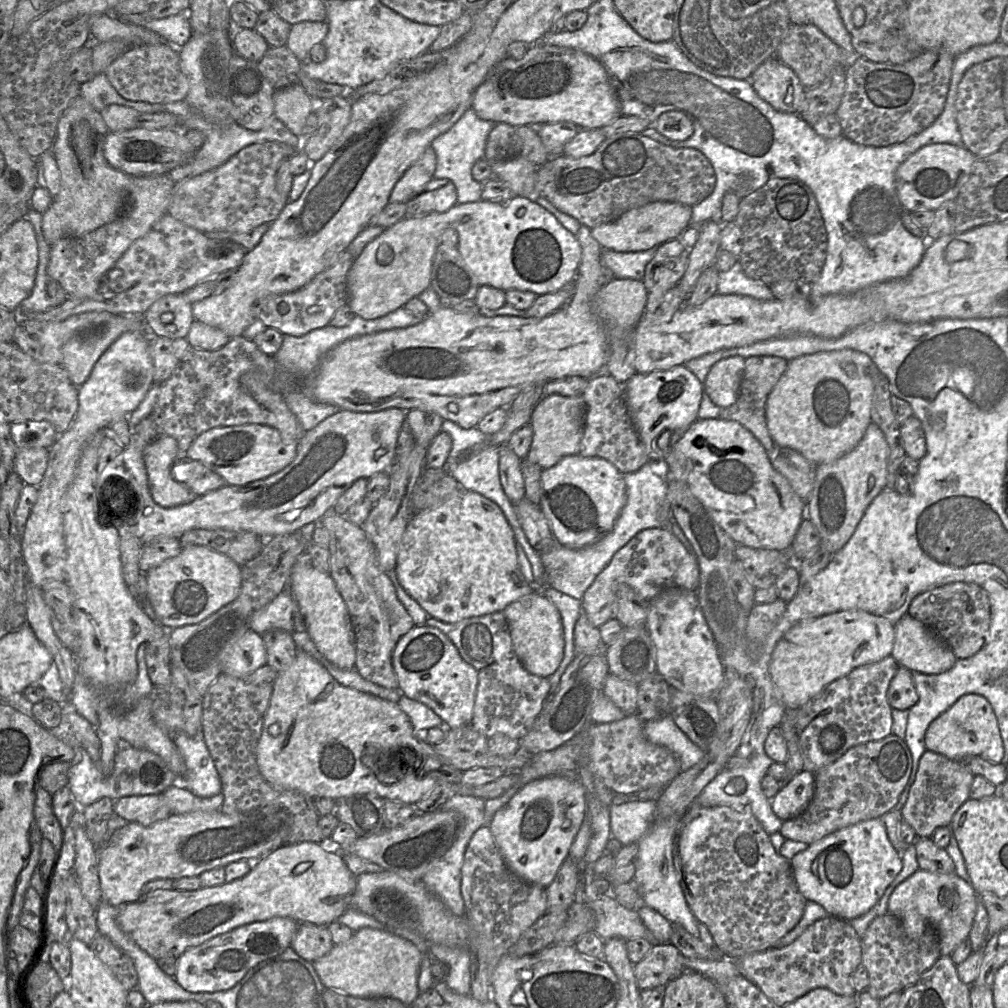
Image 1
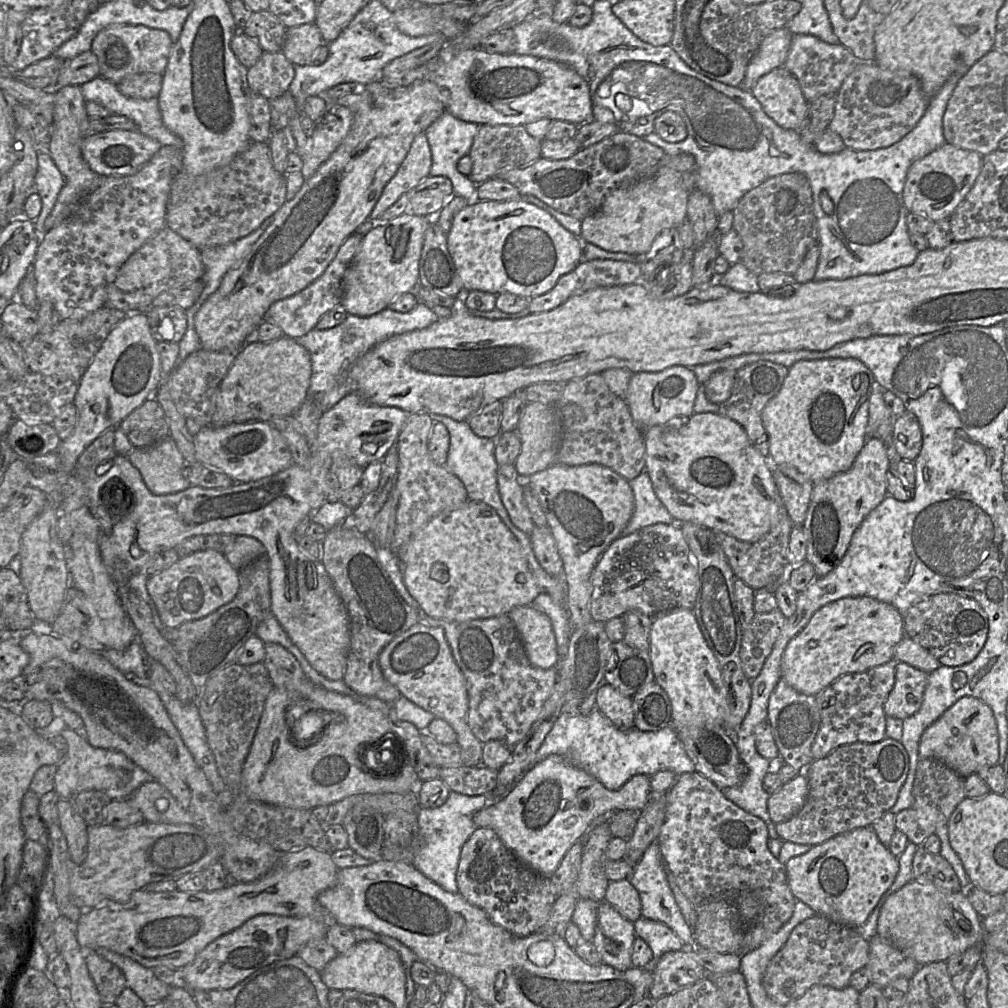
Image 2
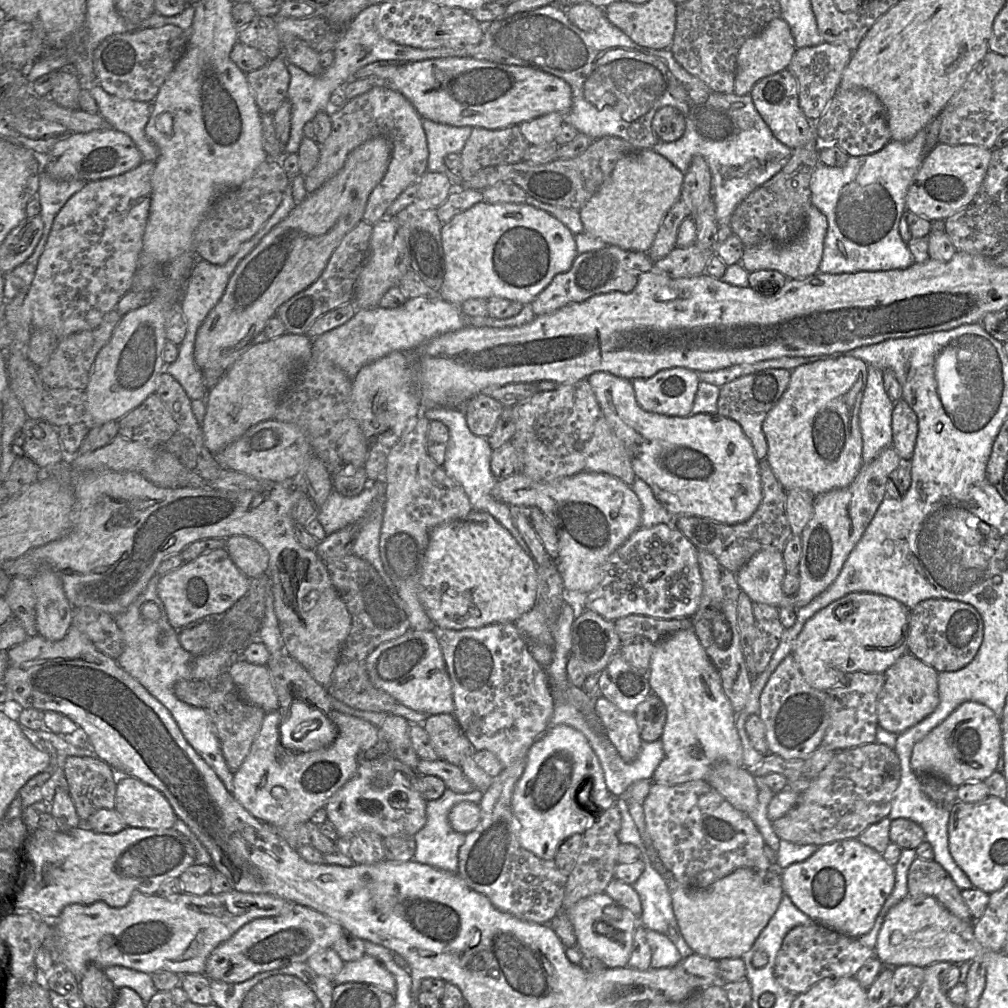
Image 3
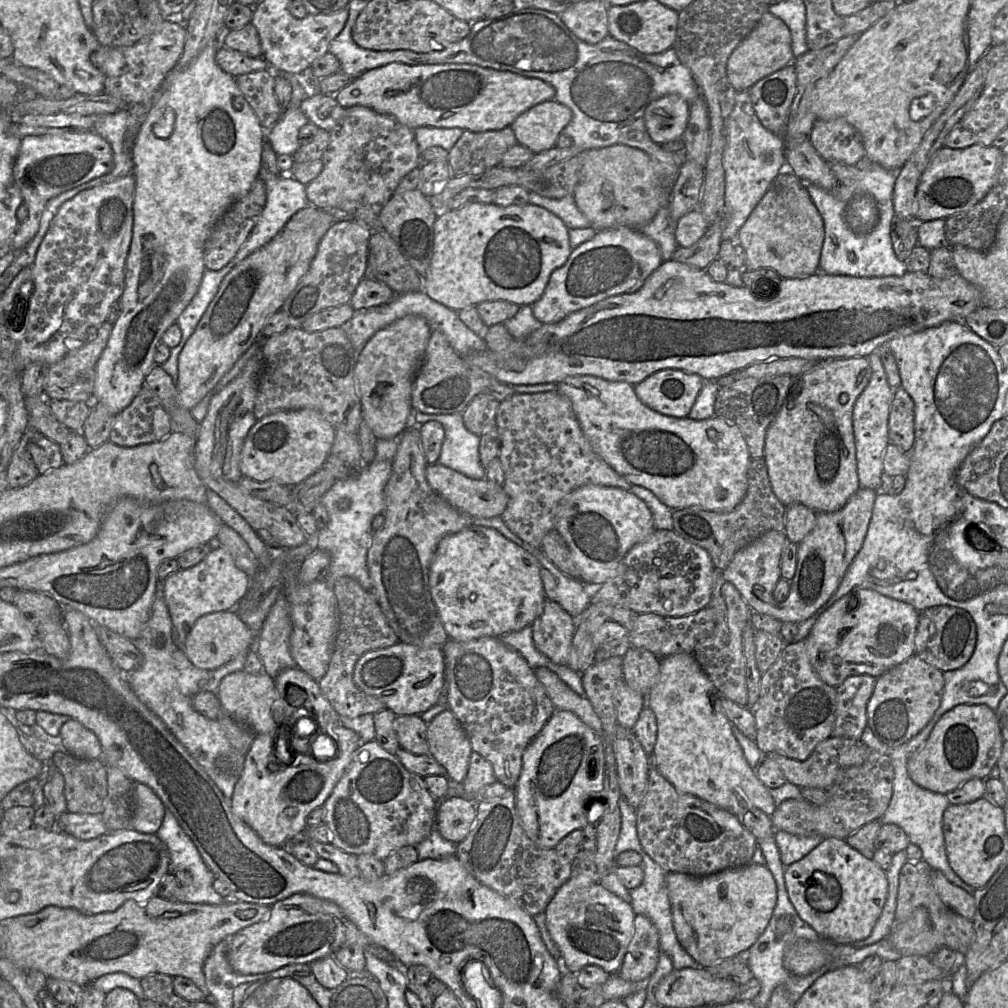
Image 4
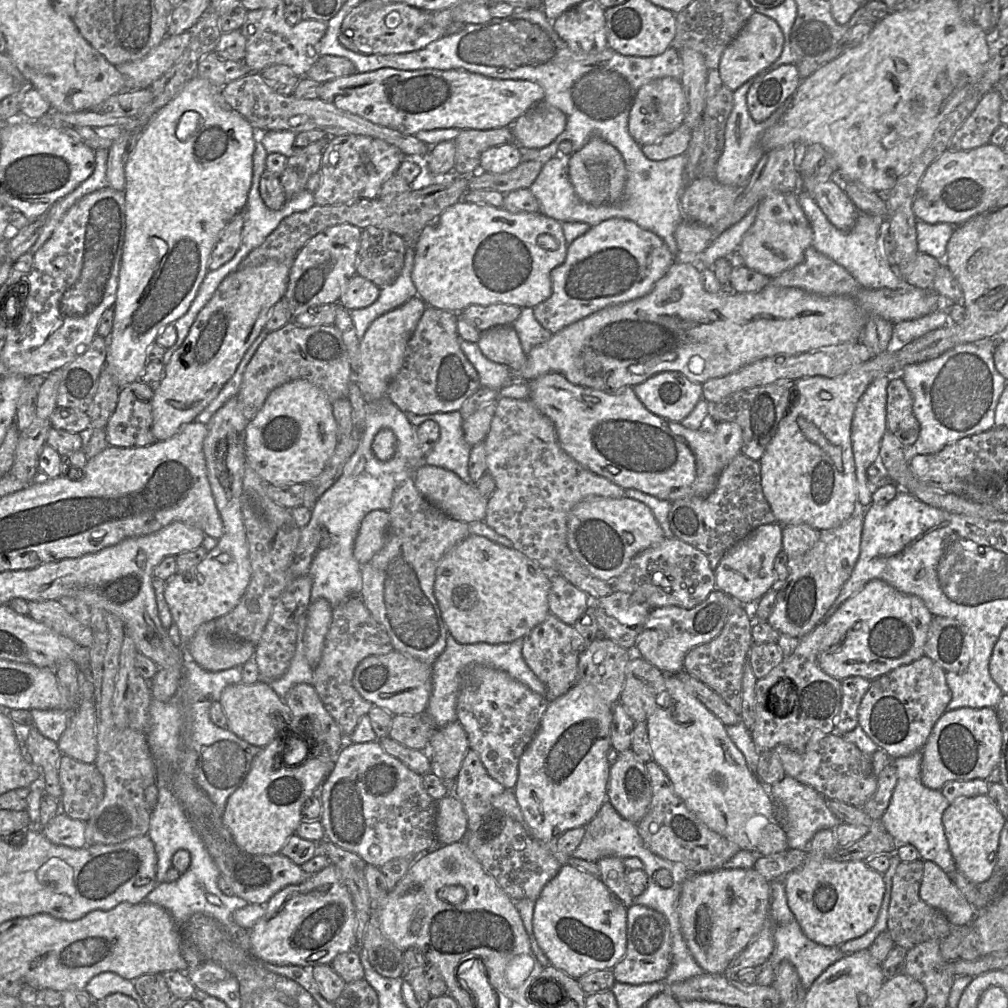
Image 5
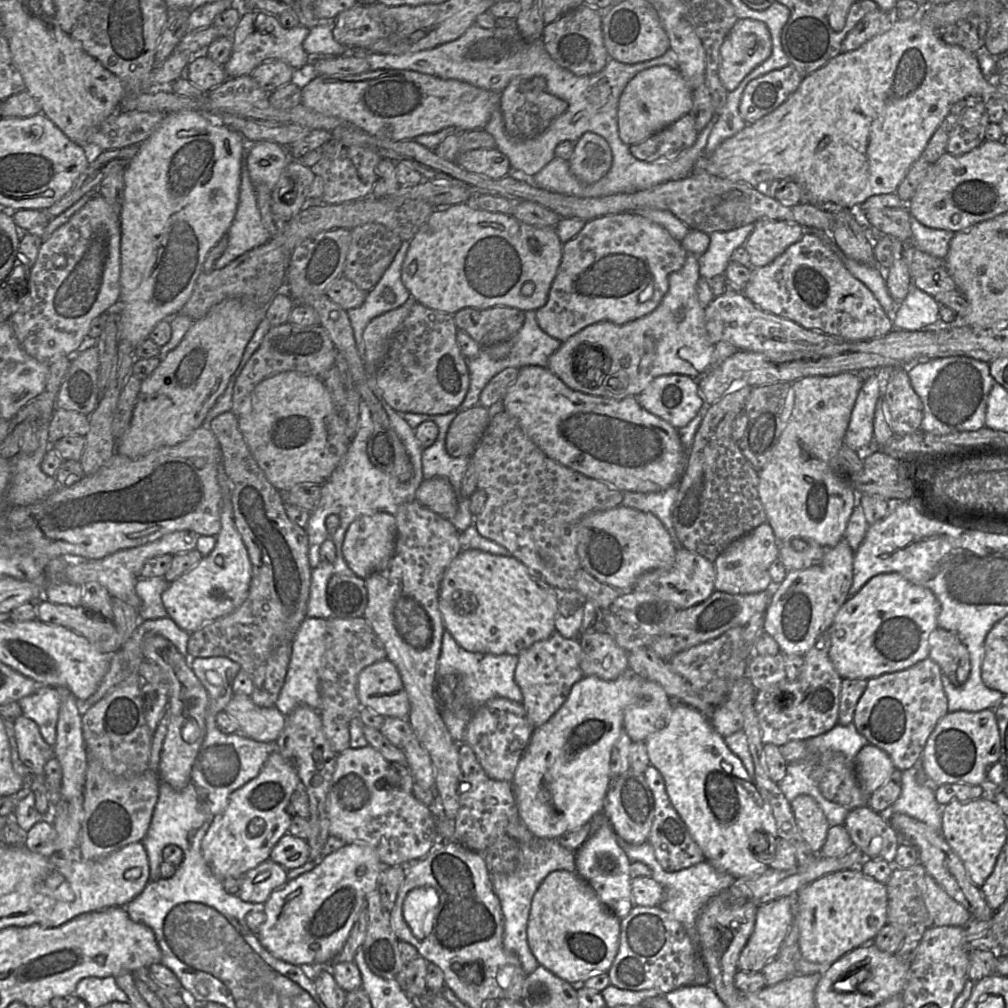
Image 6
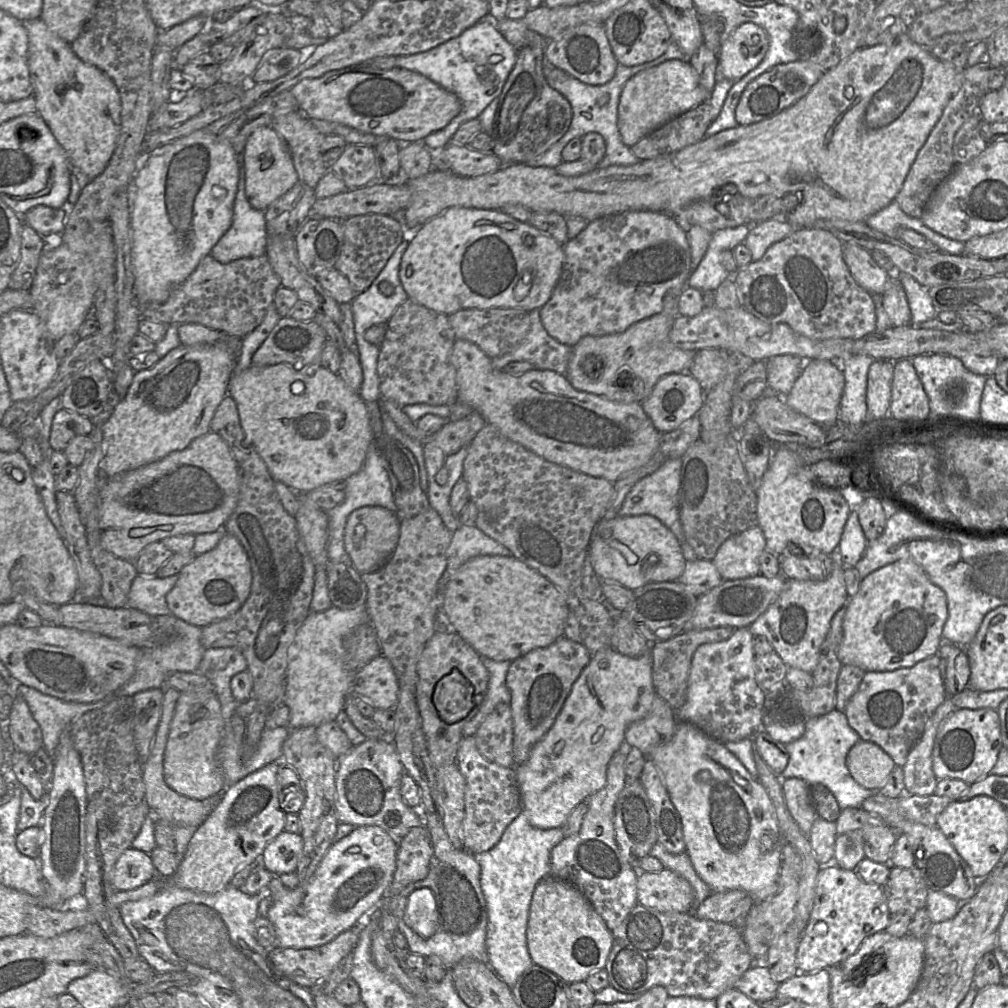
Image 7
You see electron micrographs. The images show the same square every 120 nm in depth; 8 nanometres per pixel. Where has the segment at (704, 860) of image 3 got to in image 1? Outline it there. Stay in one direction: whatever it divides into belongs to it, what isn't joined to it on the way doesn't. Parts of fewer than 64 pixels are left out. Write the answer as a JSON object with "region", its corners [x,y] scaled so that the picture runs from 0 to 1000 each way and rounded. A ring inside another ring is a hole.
{"region":[[[688,798],[675,814],[671,842],[677,855],[676,880],[684,901],[701,919],[716,948],[730,953],[740,946],[771,939],[771,935],[797,910],[801,892],[789,875],[785,854],[768,841],[764,828],[745,807],[722,800]]]}

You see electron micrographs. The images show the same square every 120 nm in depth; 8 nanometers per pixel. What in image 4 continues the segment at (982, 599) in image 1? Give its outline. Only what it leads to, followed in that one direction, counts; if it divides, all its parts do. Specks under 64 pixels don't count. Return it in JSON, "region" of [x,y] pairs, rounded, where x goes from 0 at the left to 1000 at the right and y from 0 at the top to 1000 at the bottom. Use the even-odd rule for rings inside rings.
{"region":[[[940,600],[923,602],[912,608],[907,650],[935,667],[948,665],[963,653],[968,634],[968,619],[961,607]]]}

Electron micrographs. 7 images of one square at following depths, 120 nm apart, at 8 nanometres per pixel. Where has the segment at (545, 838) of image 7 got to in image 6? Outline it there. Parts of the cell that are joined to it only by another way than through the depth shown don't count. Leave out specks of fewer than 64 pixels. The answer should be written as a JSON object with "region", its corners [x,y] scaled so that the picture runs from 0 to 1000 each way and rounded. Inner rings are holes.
{"region":[[[534,832],[529,839],[517,837],[521,850],[521,858],[510,867],[488,867],[489,883],[495,891],[500,909],[500,939],[511,945],[515,950],[518,961],[522,967],[535,959],[535,955],[528,946],[523,934],[523,917],[528,892],[539,873],[549,864],[561,863],[570,865],[570,844],[565,844],[550,832]]]}

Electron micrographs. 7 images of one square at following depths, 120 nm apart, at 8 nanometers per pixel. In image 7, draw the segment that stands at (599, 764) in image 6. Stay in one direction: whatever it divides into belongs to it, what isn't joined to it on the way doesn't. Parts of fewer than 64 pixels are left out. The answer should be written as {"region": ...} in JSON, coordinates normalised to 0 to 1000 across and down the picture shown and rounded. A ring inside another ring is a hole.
{"region":[[[603,641],[586,651],[545,725],[524,754],[510,761],[518,806],[527,819],[557,821],[572,799],[599,781],[605,754],[620,740],[622,721],[644,708],[650,691],[646,646],[624,652]]]}

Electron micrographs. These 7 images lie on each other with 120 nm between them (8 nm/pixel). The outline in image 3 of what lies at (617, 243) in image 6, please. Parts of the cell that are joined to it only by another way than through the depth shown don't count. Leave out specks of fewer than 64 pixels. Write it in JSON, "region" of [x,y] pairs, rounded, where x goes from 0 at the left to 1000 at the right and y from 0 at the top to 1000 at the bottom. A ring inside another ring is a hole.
{"region":[[[602,243],[594,248],[573,252],[566,266],[561,271],[553,272],[547,281],[526,301],[526,303],[532,313],[539,313],[565,301],[578,300],[590,293],[609,289],[623,291],[630,286],[635,273],[644,270],[648,265],[649,260],[645,257],[643,251],[624,249],[612,244]]]}

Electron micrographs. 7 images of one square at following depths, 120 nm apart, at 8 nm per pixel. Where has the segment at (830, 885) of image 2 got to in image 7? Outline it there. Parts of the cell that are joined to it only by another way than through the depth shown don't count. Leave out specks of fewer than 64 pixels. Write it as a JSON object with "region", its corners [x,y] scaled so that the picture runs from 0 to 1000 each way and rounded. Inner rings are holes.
{"region":[[[784,772],[775,776],[780,801],[798,829],[802,830],[811,807],[803,780],[796,774]],[[827,856],[814,860],[803,914],[790,945],[792,964],[807,965],[835,954],[861,929],[878,923],[882,909],[879,889],[874,879],[859,876],[848,864],[835,862]]]}

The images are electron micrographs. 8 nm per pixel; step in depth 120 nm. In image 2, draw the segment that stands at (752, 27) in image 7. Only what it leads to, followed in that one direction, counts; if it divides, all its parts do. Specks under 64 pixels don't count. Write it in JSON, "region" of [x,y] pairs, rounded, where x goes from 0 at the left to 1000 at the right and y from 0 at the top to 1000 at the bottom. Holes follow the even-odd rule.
{"region":[[[780,27],[768,30],[755,42],[744,60],[735,87],[745,90],[757,74],[776,66],[784,50],[787,33]]]}

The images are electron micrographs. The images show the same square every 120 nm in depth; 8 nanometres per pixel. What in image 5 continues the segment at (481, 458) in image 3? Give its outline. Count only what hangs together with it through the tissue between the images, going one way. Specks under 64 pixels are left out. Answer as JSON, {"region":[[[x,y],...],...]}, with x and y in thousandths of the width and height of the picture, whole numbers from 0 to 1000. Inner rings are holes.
{"region":[[[456,408],[424,412],[403,410],[403,412],[413,425],[424,417],[432,418],[437,424],[436,437],[422,451],[420,459],[448,467],[461,479],[467,479],[464,458],[468,443],[461,438]]]}

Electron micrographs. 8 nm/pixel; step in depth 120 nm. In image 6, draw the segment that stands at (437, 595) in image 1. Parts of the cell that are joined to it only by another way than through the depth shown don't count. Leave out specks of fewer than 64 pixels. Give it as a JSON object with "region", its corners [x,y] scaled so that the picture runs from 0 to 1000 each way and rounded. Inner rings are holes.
{"region":[[[457,546],[440,567],[435,596],[441,625],[465,647],[514,651],[551,626],[553,585],[507,551]]]}

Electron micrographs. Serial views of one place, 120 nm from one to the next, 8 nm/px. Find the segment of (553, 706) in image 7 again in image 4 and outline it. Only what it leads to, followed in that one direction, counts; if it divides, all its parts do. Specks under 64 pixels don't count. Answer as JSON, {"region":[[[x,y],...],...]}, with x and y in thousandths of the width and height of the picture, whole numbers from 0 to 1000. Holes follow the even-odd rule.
{"region":[[[542,594],[528,619],[532,644],[553,660],[563,660],[572,615],[554,598]]]}

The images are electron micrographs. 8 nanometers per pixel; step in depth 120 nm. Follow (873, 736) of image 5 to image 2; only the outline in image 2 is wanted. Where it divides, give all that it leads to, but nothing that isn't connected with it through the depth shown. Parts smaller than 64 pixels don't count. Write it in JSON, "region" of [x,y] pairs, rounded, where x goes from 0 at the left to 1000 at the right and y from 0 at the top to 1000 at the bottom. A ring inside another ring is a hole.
{"region":[[[889,657],[888,678],[877,697],[879,710],[898,714],[914,701],[922,669],[900,658]]]}

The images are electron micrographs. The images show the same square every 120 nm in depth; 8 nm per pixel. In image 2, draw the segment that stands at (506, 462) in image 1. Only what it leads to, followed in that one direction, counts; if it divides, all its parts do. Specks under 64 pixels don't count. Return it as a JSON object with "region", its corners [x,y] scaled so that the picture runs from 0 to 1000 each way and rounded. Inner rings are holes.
{"region":[[[510,460],[494,463],[494,485],[497,496],[508,519],[526,532],[531,520],[520,495],[520,475],[514,470]]]}

